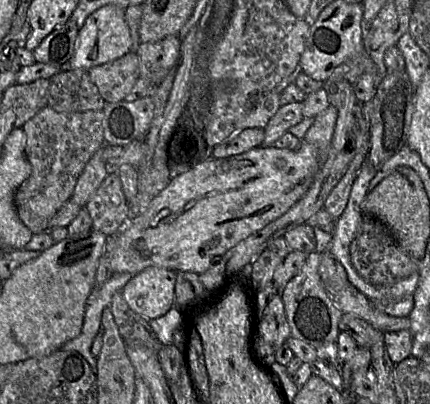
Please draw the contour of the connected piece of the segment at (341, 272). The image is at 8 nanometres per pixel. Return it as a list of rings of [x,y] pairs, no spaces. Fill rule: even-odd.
[[[329,250],[321,253],[319,275],[326,292],[343,313],[352,313],[380,332],[411,331],[409,316],[397,317],[376,309],[348,279],[345,269]]]

